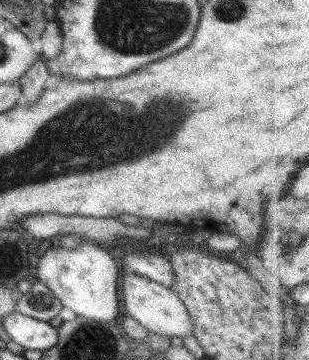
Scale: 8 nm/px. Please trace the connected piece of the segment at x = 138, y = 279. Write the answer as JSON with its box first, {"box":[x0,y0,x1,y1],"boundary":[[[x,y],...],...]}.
{"box":[122,273,193,338],"boundary":[[[123,273],[122,275],[122,305],[126,315],[135,319],[148,332],[183,338],[193,335],[191,323],[178,296],[168,286],[146,279],[138,274]]]}

